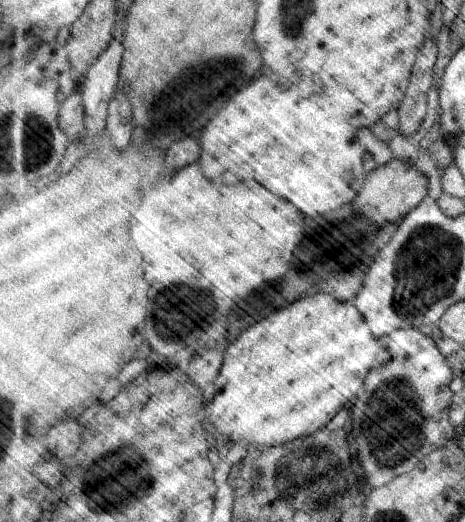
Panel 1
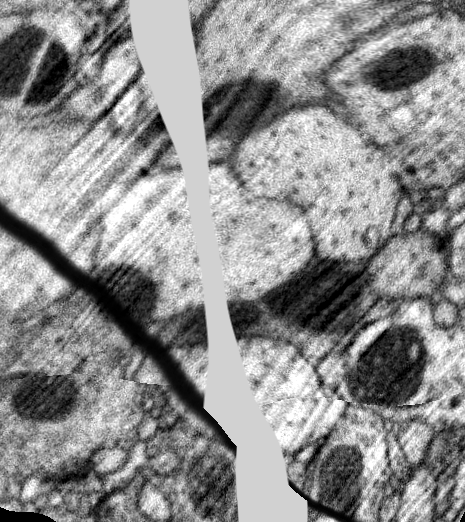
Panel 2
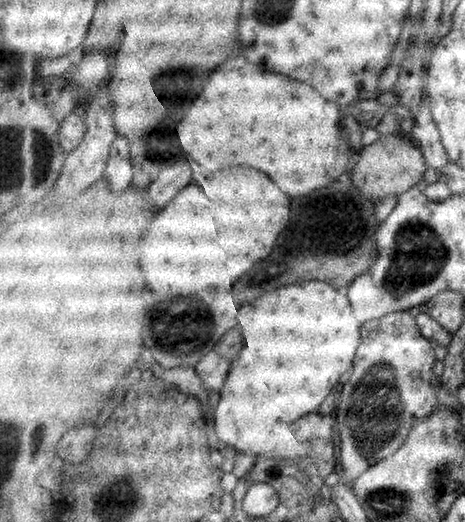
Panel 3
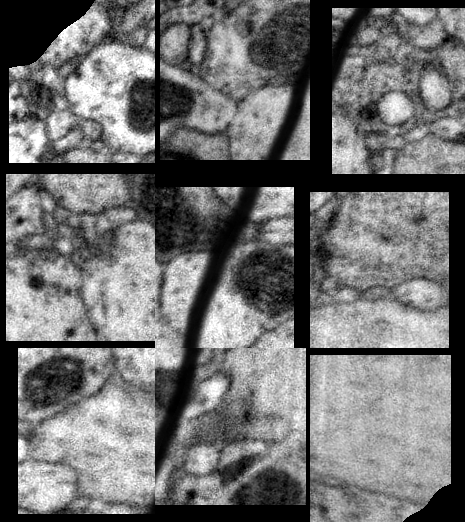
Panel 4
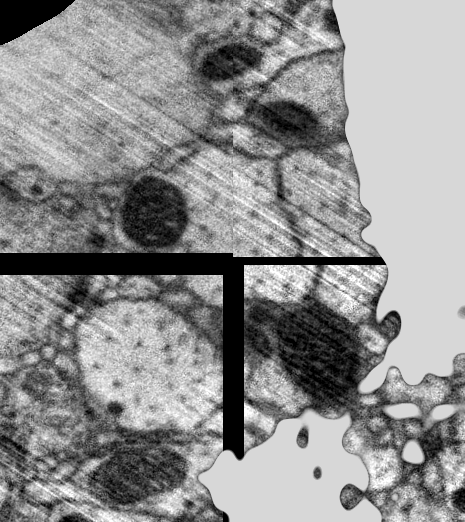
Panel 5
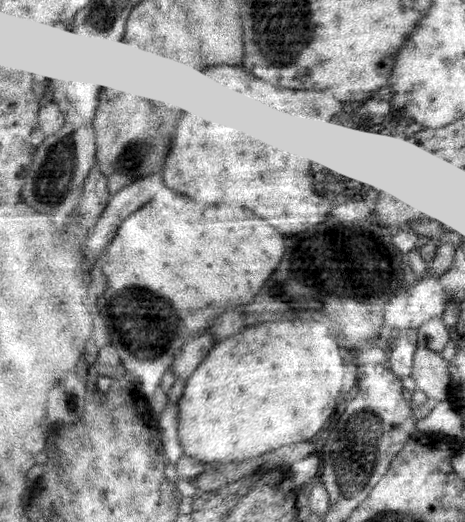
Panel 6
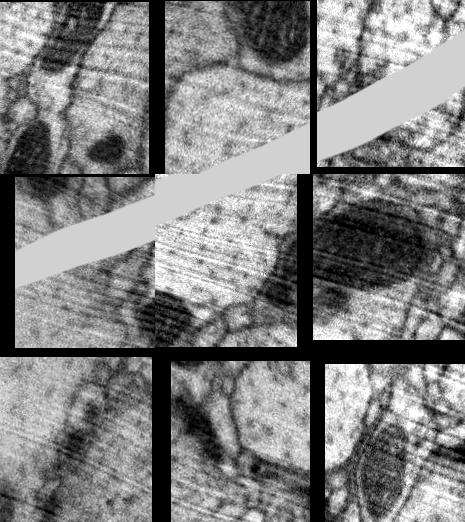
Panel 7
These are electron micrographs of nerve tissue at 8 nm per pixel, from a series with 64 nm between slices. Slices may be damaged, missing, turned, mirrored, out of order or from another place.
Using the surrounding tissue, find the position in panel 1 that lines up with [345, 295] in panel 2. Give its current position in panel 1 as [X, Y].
[352, 230]

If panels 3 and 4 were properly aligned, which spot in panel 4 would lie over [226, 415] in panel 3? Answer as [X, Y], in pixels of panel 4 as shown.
[314, 196]

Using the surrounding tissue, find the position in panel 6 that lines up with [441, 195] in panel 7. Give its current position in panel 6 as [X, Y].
[424, 222]

